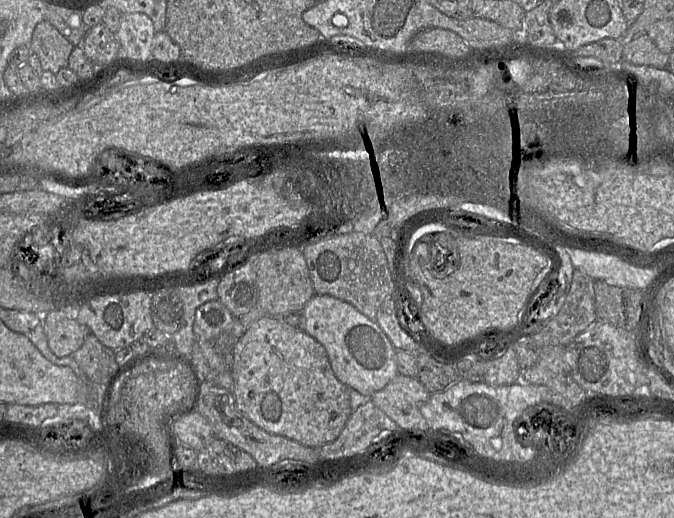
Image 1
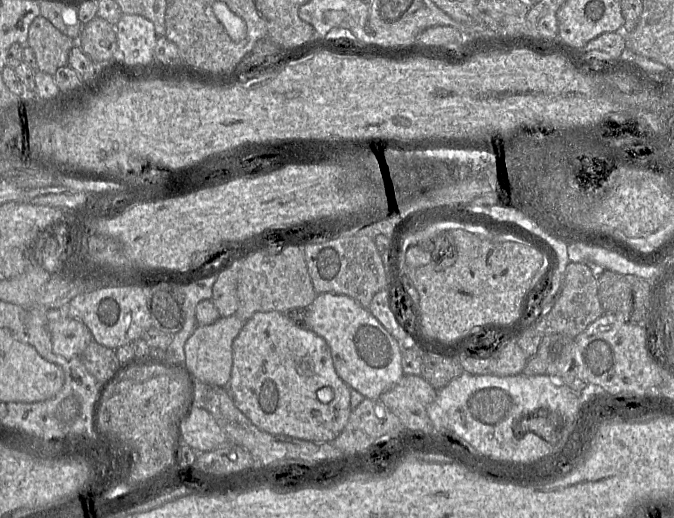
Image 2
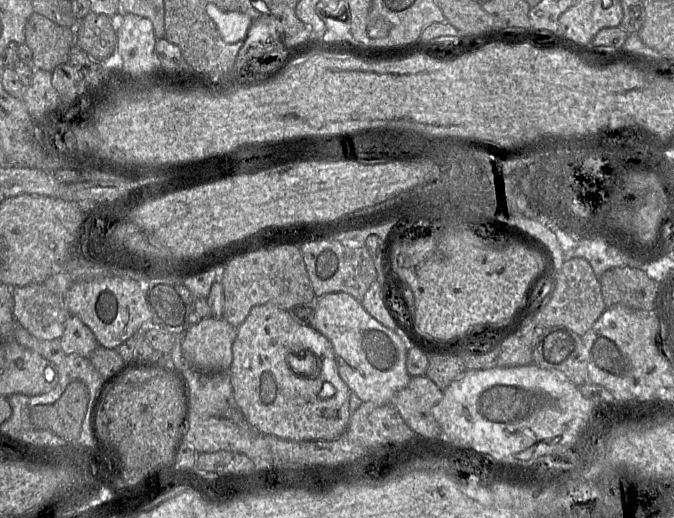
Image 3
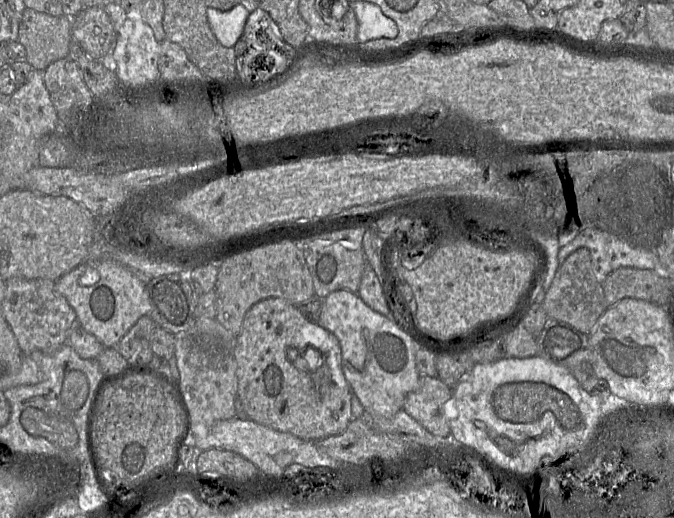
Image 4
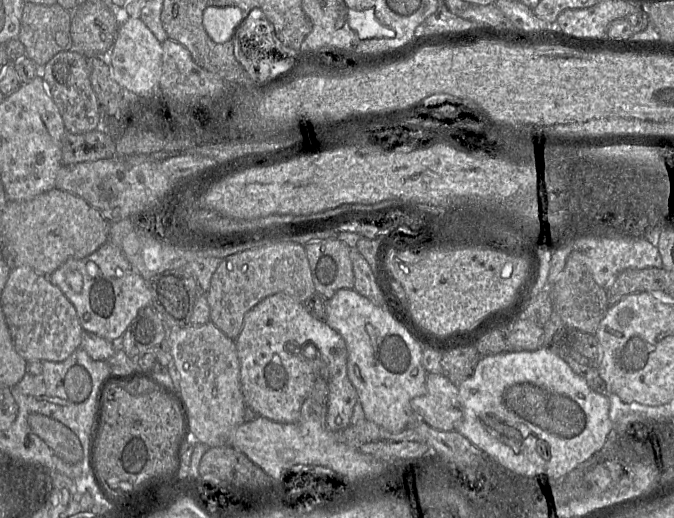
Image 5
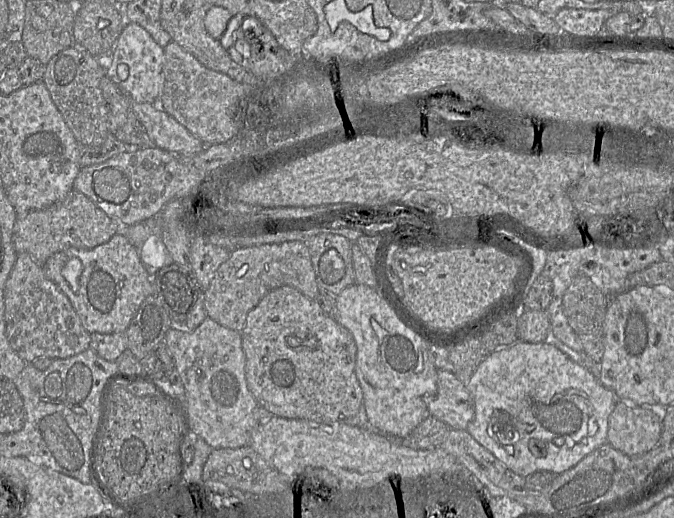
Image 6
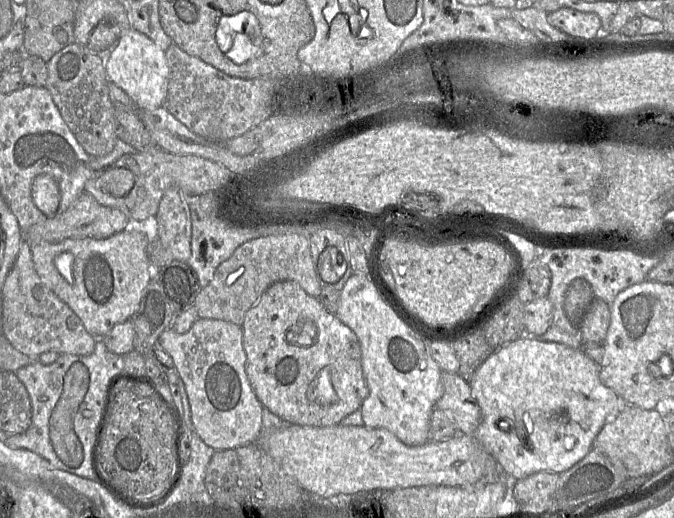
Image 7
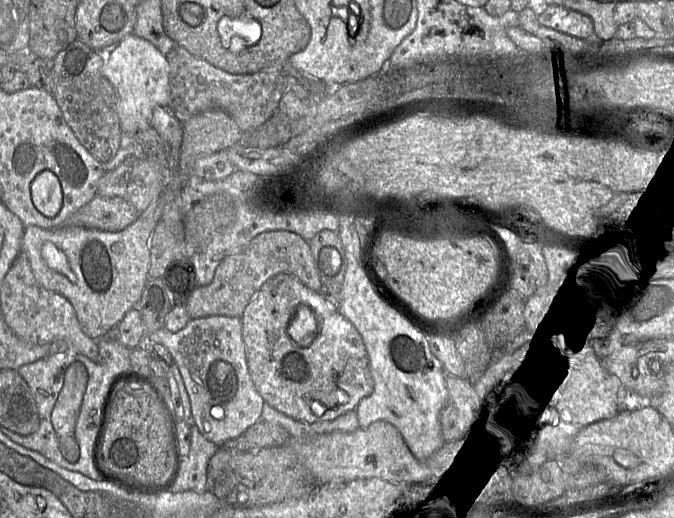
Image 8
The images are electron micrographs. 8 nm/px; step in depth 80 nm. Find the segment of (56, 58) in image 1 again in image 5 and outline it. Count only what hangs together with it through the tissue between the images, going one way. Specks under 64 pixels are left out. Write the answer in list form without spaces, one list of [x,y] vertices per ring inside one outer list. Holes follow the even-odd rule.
[[[24,3],[18,39],[25,47],[26,56],[44,66],[57,53],[73,50],[71,21],[72,11],[58,3]]]

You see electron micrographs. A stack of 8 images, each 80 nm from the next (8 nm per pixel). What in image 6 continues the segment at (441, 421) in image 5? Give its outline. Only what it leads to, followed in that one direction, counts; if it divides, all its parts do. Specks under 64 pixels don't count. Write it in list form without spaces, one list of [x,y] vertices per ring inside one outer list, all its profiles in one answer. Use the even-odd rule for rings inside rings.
[[[438,370],[437,393],[428,402],[428,415],[436,417],[453,430],[466,430],[474,414],[474,402],[466,385],[453,372]]]

